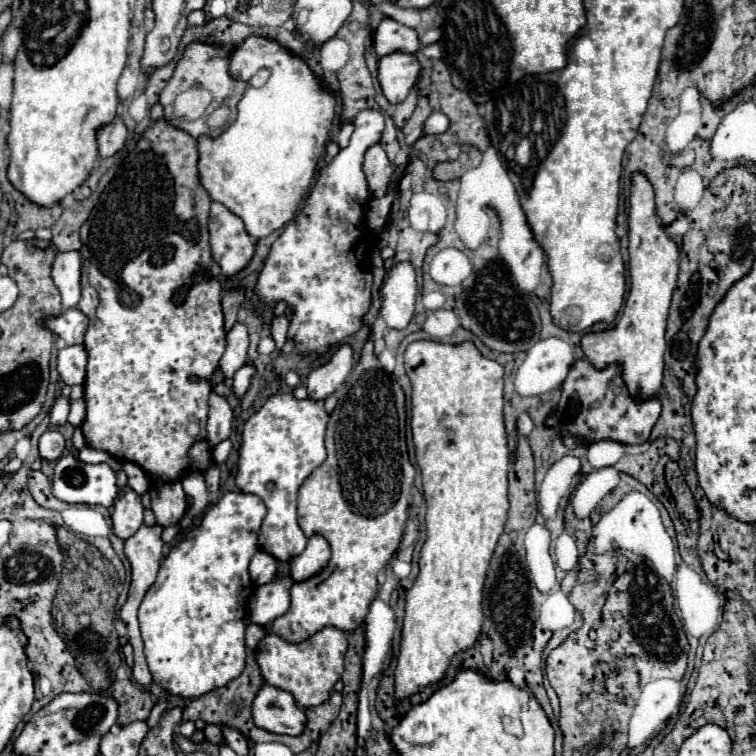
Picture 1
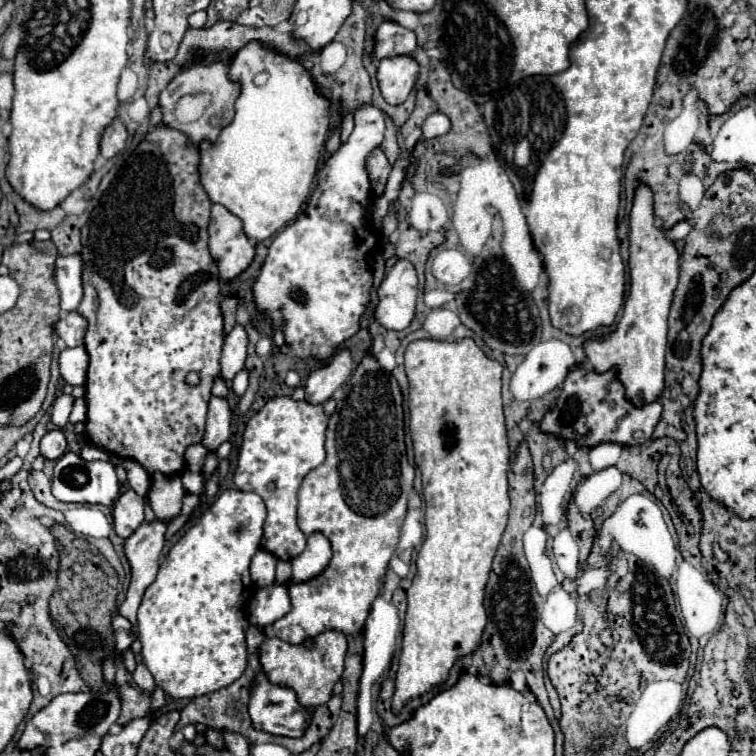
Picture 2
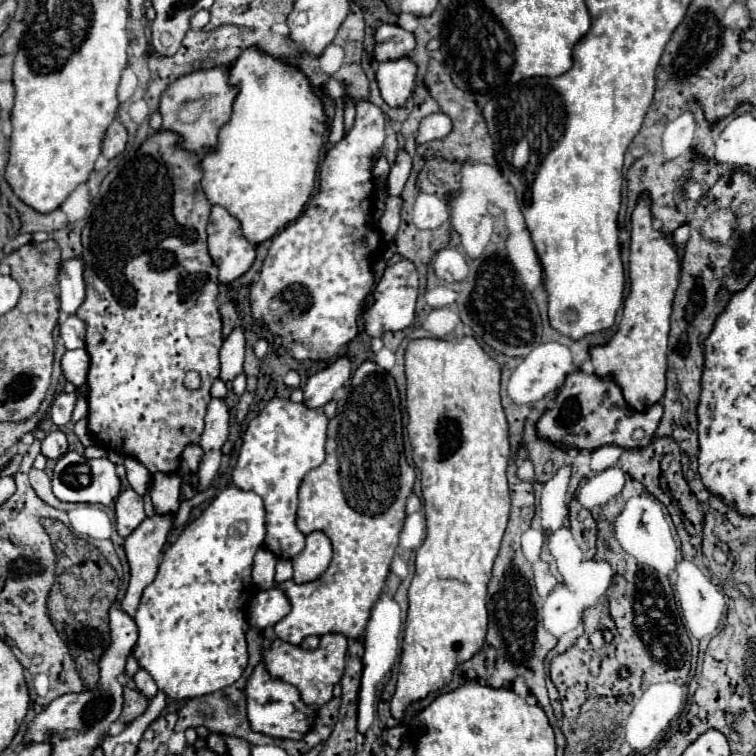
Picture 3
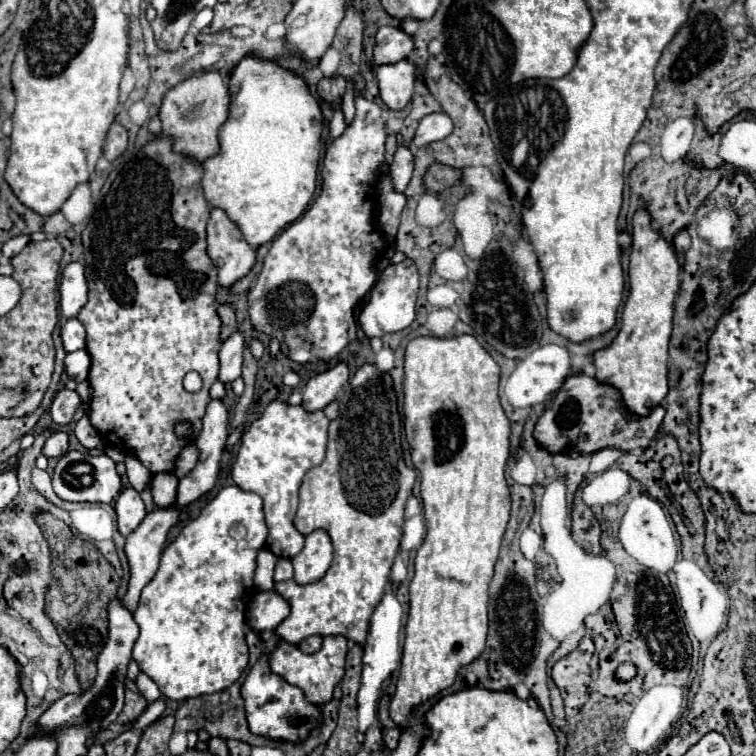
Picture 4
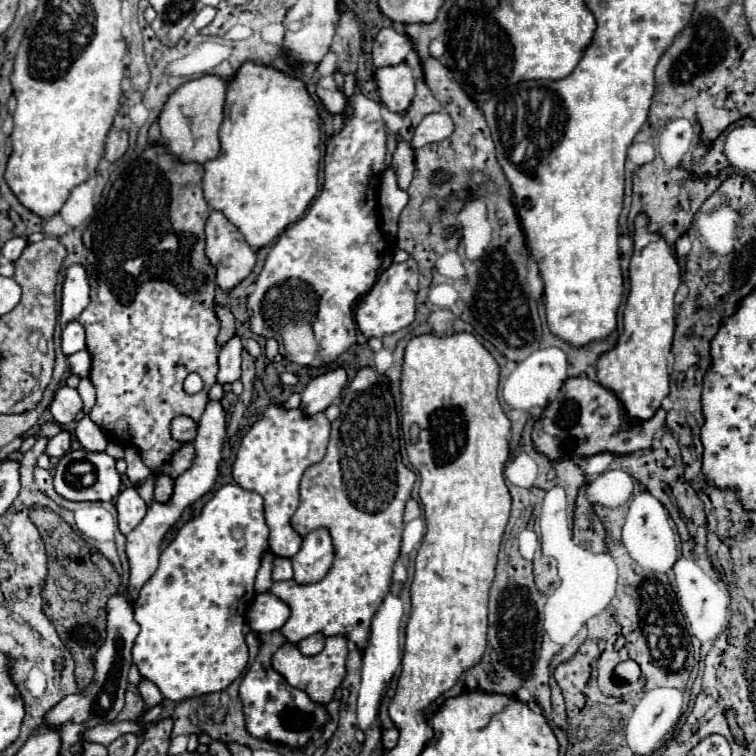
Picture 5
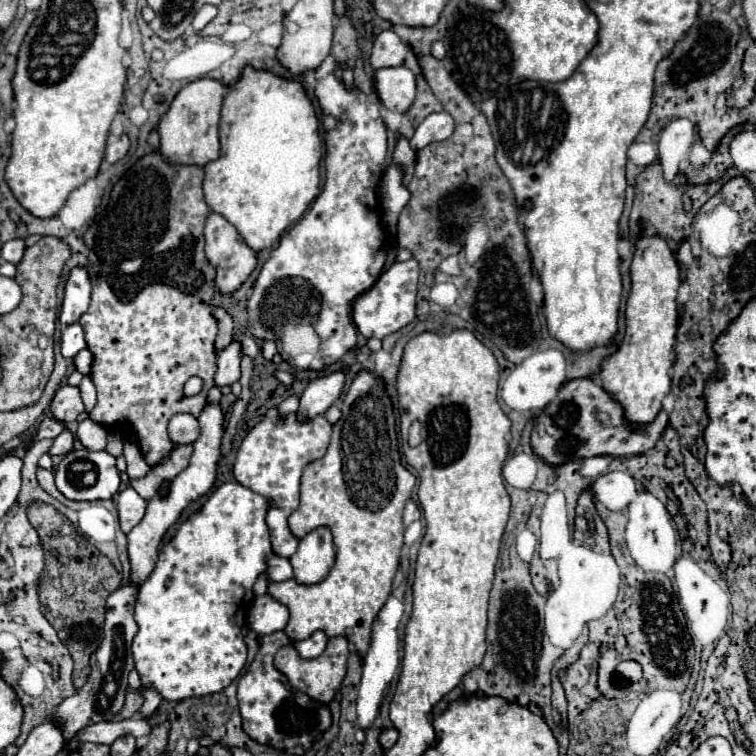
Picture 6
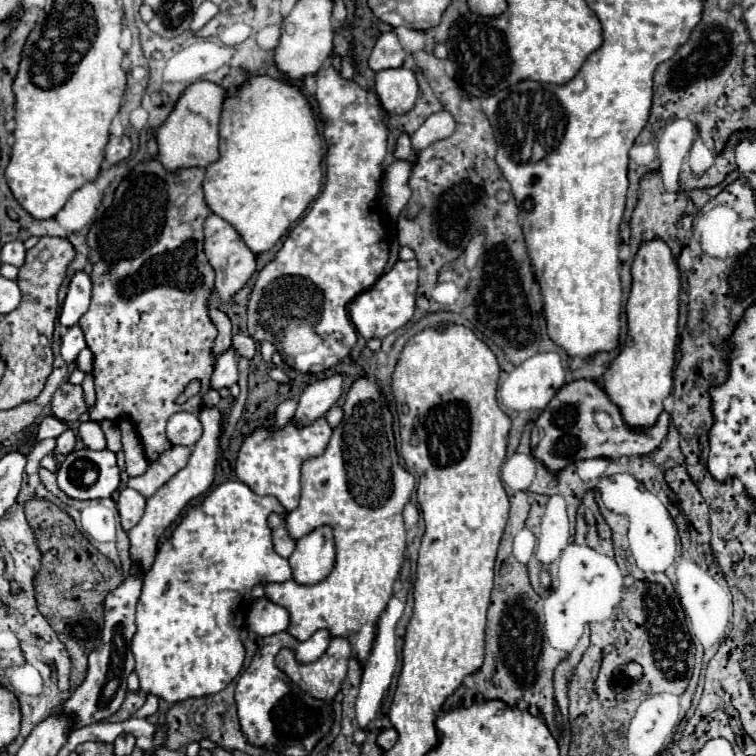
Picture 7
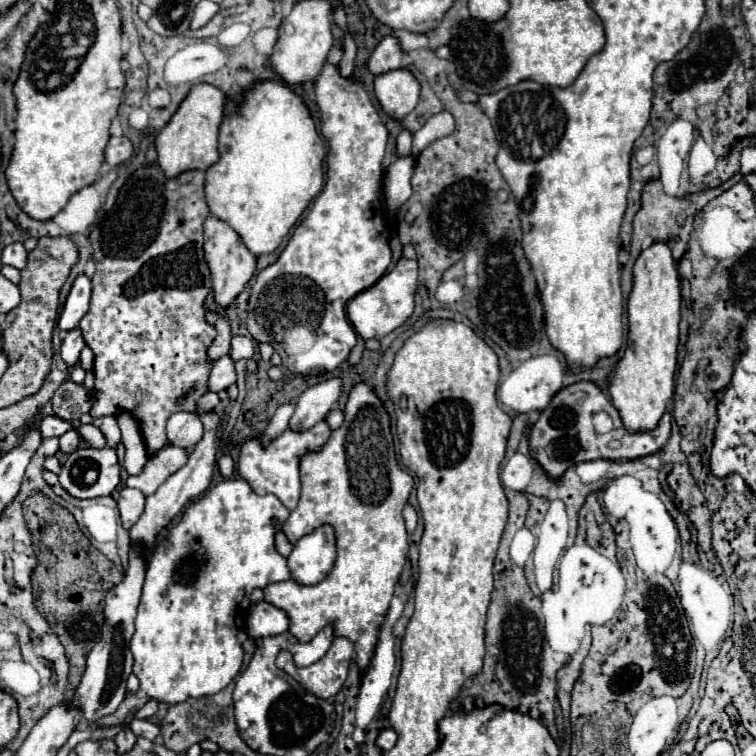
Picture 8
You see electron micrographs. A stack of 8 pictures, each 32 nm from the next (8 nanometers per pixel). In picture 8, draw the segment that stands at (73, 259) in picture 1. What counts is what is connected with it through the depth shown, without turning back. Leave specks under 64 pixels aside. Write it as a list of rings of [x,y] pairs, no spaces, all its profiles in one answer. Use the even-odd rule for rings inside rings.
[[[76,276],[70,294],[64,302],[62,314],[58,318],[58,326],[62,330],[72,330],[78,326],[80,318],[88,312],[88,304],[90,304],[90,292],[92,292],[92,284],[88,276]]]

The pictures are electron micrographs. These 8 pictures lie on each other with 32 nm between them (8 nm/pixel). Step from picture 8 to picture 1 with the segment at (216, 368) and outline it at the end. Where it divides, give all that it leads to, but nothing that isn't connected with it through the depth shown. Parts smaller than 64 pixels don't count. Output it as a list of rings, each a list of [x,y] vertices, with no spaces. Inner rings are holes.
[[[236,322],[234,328],[228,332],[226,352],[220,358],[220,368],[226,378],[232,378],[234,372],[246,362],[248,358],[248,328],[242,322]]]

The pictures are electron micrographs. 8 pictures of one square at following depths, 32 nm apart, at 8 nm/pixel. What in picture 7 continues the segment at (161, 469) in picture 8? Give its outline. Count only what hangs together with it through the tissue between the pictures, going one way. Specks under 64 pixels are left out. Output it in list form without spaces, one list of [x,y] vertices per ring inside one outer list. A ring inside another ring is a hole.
[[[172,446],[156,462],[148,466],[146,474],[138,478],[130,478],[128,486],[138,490],[144,498],[150,498],[166,480],[170,480],[174,474],[178,474],[188,464],[190,452],[192,450],[188,446]]]

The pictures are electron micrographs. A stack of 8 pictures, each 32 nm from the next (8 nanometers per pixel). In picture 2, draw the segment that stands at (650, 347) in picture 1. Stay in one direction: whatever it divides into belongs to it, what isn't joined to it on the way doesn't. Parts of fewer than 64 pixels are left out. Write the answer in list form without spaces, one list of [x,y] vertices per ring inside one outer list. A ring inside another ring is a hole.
[[[642,184],[642,188],[634,192],[629,226],[630,294],[626,297],[622,320],[618,322],[614,332],[600,338],[588,338],[584,342],[584,352],[596,372],[606,372],[616,366],[628,400],[632,400],[636,406],[642,406],[646,402],[658,400],[664,388],[668,312],[672,292],[678,284],[680,254],[676,244],[666,238],[664,230],[656,228],[654,224],[654,198],[650,196],[650,188],[646,188],[646,184]]]

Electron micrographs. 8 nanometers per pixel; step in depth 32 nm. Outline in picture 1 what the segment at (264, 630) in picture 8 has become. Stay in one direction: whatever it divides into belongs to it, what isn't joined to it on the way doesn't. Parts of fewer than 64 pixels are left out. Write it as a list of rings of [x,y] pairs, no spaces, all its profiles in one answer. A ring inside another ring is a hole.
[[[274,576],[272,582],[256,588],[254,602],[250,608],[250,622],[258,626],[268,626],[274,618],[282,616],[290,608],[290,576]]]

